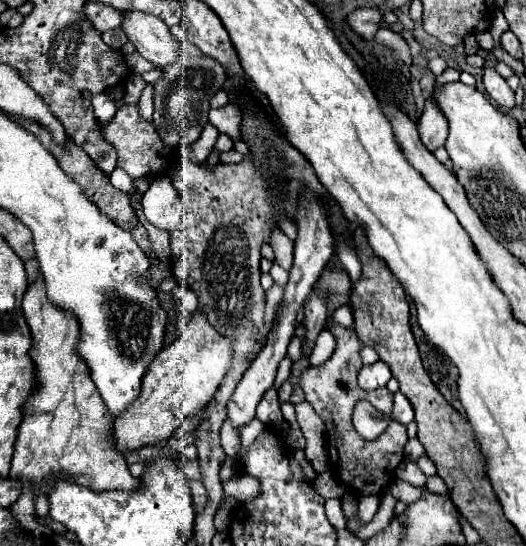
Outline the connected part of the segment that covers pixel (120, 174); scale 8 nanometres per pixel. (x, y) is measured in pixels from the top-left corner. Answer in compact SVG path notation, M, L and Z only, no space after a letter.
M119 167L109 175L109 179L111 179L111 185L117 187L119 191L123 191L123 193L131 193L135 189L133 179L123 169L119 169Z

